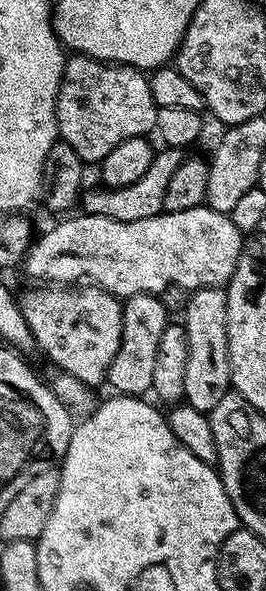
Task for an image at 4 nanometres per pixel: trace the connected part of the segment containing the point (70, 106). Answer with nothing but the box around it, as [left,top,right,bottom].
[55,55,156,163]

